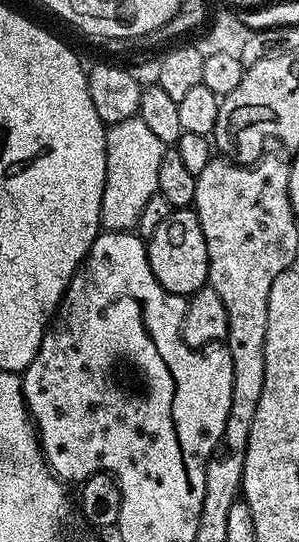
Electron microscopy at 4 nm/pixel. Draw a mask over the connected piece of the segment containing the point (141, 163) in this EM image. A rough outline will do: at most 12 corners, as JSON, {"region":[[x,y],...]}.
{"region":[[136,115],[108,125],[106,232],[136,229],[167,148]]}

